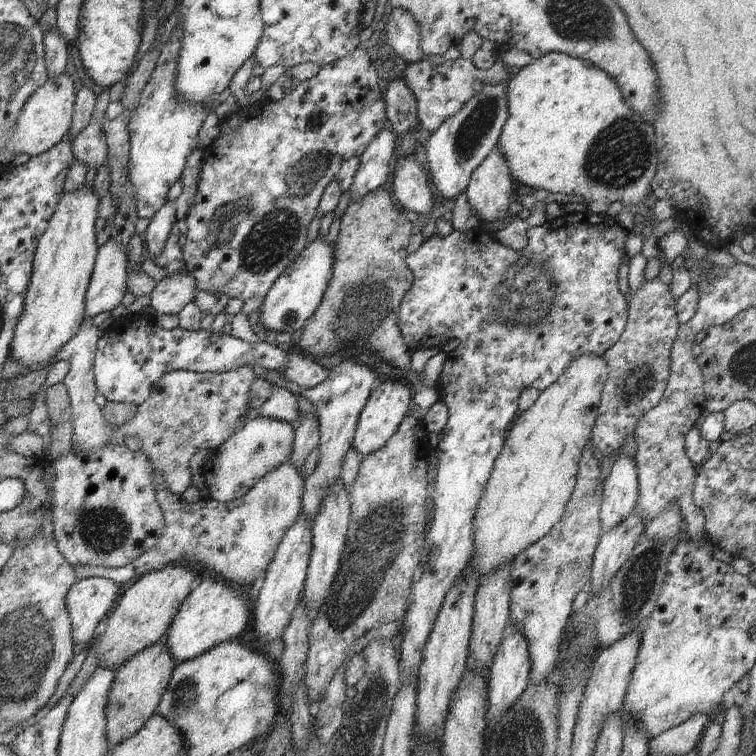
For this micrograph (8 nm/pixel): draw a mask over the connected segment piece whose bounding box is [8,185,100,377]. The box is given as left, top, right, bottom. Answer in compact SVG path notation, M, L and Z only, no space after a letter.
M80 187L59 200L48 228L40 237L33 271L26 291L24 310L15 326L9 360L17 365L19 377L51 370L55 356L78 334L85 314L87 291L100 245L95 227L99 196L93 188Z

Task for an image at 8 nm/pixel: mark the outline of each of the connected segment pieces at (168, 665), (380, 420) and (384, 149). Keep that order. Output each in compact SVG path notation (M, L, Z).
M162 639L150 648L145 648L142 652L136 653L129 661L117 668L107 694L108 702L105 706L105 731L108 744L113 747L128 740L155 714L176 665L166 648L164 639Z
M392 380L381 382L371 392L366 406L360 413L351 448L363 457L380 450L388 442L388 439L394 436L400 423L408 414L408 407L409 404L412 404L413 395L414 390L410 390L400 382L392 382Z
M393 130L380 131L369 147L359 156L358 170L349 188L351 201L370 194L386 184L390 176L390 160L394 151L396 134Z

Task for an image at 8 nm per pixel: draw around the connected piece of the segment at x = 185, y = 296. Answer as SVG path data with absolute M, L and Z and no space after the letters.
M188 271L168 274L156 283L149 294L151 300L148 305L160 315L177 315L186 304L194 300L196 288L195 278Z

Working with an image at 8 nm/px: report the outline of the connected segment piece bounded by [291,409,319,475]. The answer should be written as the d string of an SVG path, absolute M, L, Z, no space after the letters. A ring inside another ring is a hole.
M310 409L304 418L300 418L295 429L295 439L291 460L297 471L302 475L303 466L310 451L319 444L319 425L313 421L314 412Z

